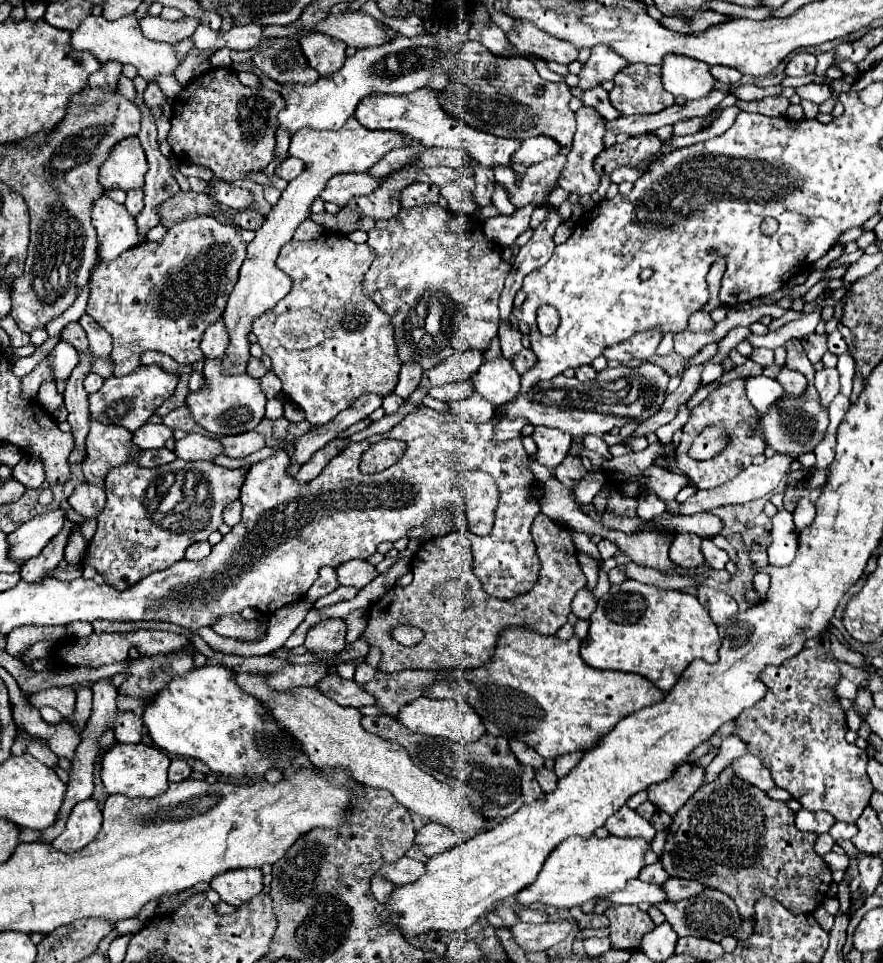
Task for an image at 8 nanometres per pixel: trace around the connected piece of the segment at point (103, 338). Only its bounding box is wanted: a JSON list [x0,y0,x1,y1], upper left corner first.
[84,317,112,357]

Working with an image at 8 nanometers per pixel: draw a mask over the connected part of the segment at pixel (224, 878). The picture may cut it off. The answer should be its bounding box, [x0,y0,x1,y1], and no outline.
[210,869,262,907]

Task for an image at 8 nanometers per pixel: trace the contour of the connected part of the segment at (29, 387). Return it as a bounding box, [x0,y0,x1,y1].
[22,357,54,401]

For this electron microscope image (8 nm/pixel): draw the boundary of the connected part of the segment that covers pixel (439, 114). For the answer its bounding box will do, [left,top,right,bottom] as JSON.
[354,89,520,169]

